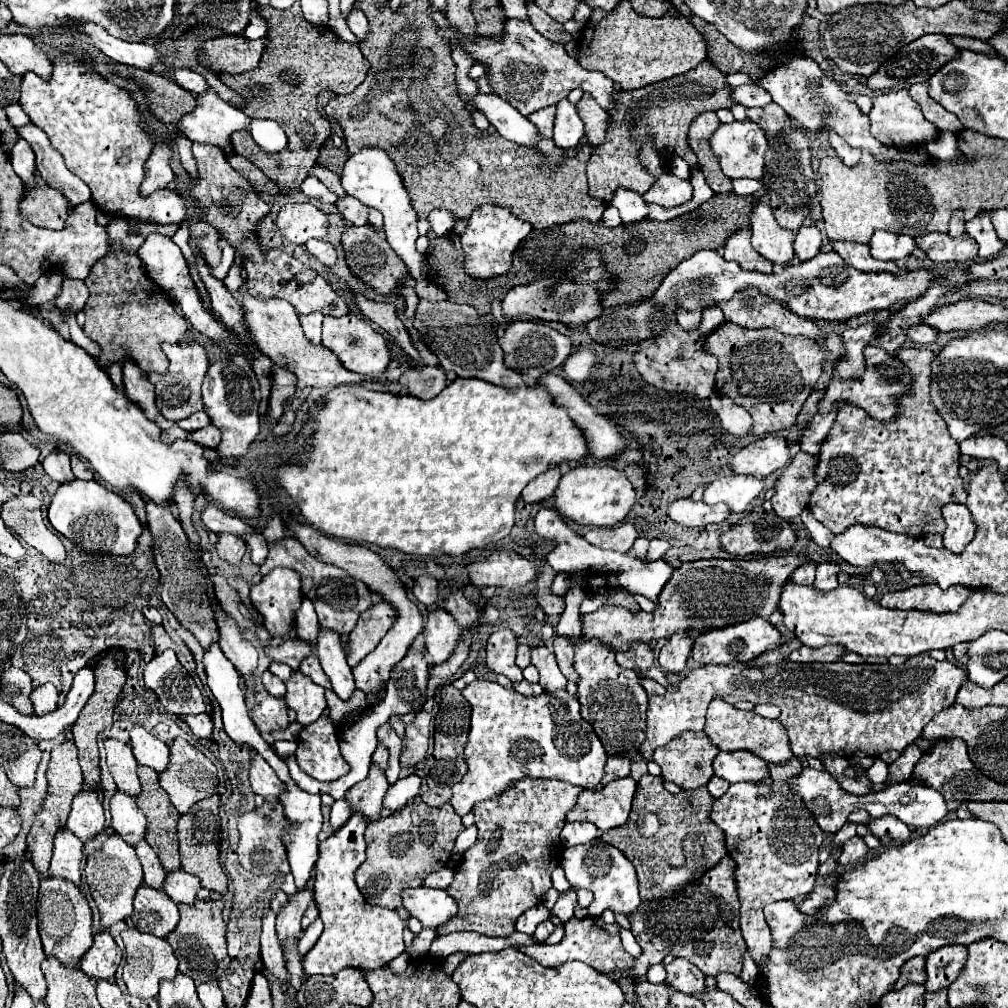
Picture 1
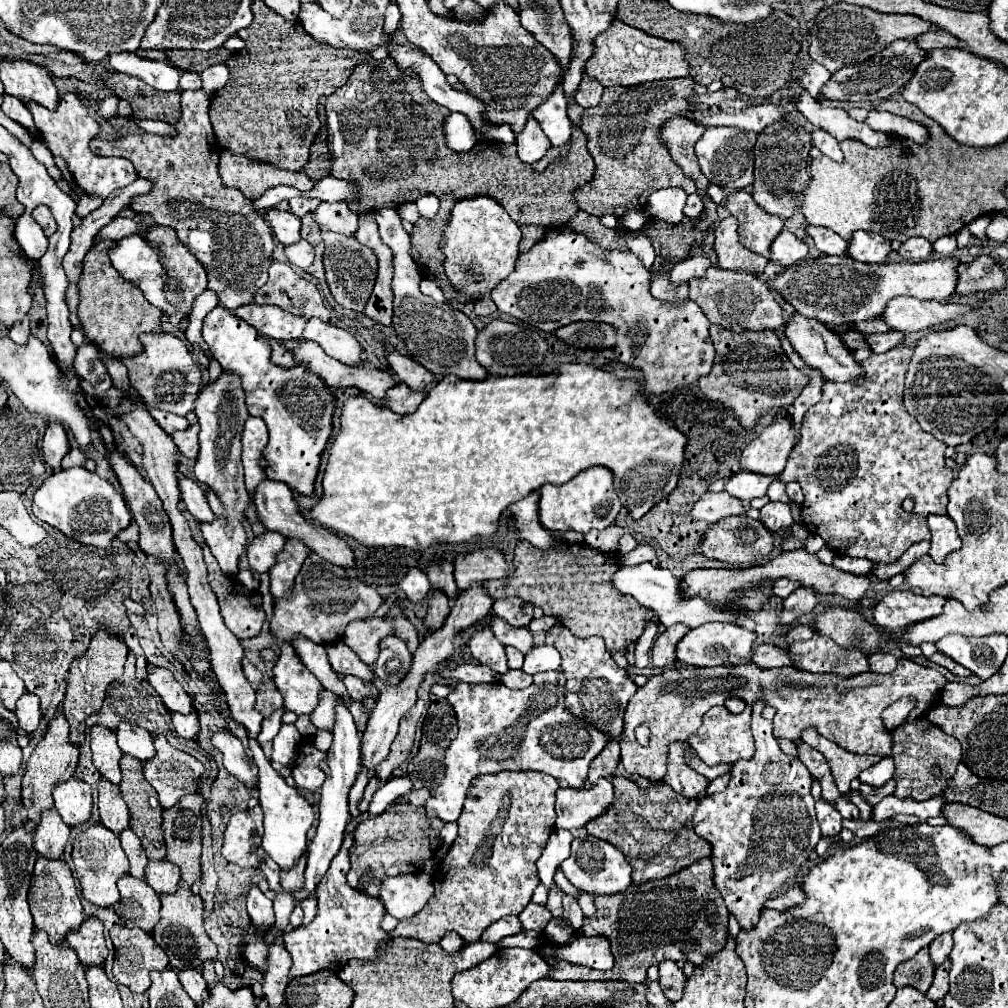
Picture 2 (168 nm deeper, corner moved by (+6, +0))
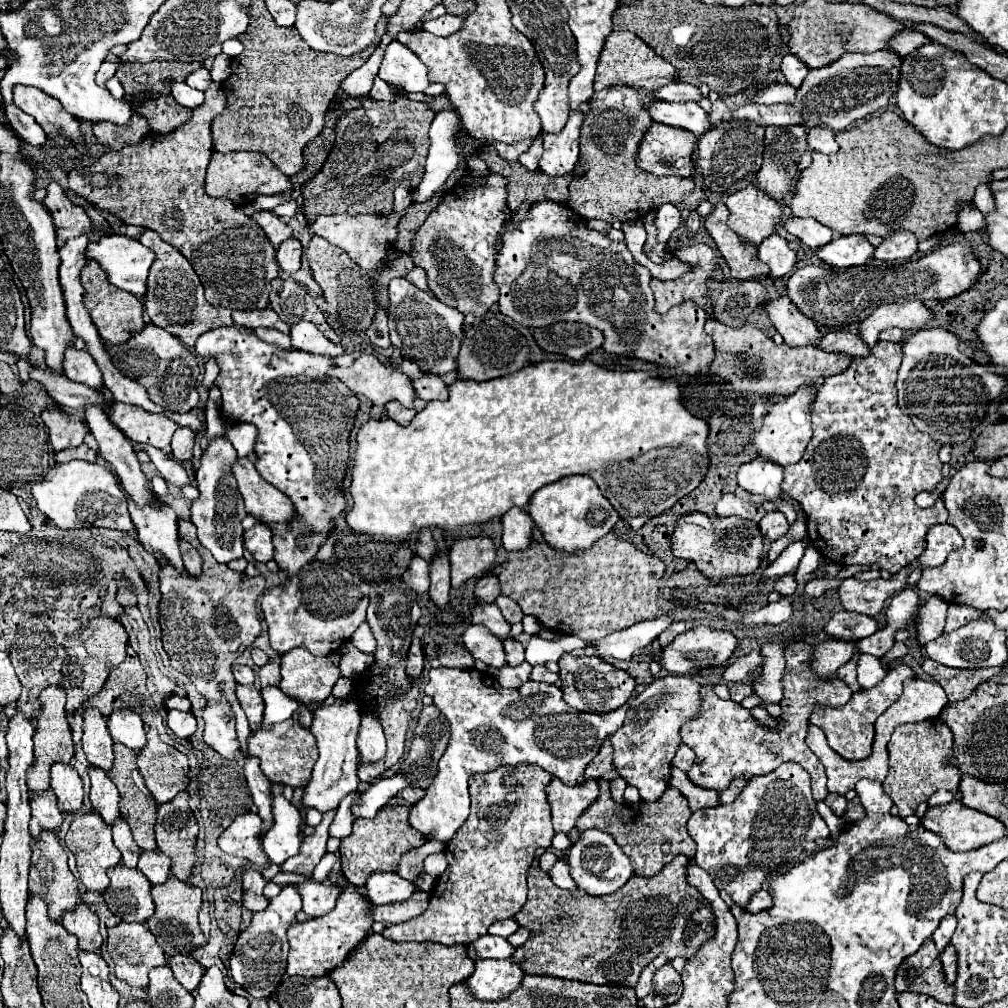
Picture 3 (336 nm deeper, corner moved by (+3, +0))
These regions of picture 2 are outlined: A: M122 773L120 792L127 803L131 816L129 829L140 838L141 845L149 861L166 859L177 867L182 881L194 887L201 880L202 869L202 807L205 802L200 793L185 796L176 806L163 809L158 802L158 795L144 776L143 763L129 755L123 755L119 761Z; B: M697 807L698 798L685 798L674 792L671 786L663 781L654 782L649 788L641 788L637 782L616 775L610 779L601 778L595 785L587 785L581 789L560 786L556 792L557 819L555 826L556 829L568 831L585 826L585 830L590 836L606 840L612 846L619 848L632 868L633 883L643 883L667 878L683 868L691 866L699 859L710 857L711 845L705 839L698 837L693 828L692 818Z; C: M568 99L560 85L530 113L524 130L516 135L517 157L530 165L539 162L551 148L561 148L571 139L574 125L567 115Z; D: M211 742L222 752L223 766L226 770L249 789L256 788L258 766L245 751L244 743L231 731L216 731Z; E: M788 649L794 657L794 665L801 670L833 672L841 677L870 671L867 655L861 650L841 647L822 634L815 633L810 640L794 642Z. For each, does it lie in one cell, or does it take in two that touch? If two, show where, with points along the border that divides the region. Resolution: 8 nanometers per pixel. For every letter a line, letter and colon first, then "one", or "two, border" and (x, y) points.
A: two, border (164, 809), (161, 815), (161, 827), (166, 858)
B: two, border (610, 779), (614, 790), (612, 804), (599, 817), (595, 817), (584, 825)
C: two, border (530, 117), (540, 126), (542, 132), (552, 145)
D: one
E: one

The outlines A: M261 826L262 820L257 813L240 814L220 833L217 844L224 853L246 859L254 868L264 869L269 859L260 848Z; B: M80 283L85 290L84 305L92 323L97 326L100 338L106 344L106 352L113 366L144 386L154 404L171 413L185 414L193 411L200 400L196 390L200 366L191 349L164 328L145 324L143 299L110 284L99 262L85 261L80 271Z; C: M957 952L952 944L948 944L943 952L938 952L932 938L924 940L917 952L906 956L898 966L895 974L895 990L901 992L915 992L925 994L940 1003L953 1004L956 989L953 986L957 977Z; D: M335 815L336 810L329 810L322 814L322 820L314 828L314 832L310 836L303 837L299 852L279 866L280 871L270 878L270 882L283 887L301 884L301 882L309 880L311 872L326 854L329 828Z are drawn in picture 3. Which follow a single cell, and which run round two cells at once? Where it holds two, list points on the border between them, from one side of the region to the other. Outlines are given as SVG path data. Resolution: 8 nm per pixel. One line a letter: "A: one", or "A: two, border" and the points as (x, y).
A: one
B: two, border (145, 325), (121, 343), (106, 344)
C: two, border (940, 953), (939, 960), (944, 973), (944, 979), (952, 985)
D: two, border (280, 871), (307, 873), (309, 875)

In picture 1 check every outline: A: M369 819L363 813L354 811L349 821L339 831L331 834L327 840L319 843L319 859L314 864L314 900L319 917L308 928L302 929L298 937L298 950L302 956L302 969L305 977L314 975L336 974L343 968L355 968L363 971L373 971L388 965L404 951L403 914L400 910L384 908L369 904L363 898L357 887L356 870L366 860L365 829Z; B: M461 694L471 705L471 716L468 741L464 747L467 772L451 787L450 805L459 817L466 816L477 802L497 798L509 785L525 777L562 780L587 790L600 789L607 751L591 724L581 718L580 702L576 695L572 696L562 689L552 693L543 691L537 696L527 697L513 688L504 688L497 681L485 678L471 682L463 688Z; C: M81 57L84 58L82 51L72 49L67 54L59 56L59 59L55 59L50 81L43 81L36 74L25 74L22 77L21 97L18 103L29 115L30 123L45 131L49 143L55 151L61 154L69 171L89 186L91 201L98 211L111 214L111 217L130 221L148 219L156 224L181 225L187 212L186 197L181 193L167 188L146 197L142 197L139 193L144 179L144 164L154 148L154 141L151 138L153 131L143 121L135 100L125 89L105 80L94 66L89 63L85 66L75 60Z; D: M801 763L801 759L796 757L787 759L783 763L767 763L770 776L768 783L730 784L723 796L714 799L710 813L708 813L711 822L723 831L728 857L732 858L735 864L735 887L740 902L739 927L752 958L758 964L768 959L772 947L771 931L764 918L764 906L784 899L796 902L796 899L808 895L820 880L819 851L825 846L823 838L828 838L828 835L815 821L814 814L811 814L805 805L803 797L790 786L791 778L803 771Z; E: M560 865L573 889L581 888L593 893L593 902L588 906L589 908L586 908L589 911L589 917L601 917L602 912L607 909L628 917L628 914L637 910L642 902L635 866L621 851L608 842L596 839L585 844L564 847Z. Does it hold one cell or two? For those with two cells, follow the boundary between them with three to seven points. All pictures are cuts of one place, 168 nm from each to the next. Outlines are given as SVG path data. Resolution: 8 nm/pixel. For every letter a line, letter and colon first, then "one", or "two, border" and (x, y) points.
A: two, border (319, 916), (323, 925), (322, 931), (314, 944), (302, 957)
B: one
C: one
D: one
E: one

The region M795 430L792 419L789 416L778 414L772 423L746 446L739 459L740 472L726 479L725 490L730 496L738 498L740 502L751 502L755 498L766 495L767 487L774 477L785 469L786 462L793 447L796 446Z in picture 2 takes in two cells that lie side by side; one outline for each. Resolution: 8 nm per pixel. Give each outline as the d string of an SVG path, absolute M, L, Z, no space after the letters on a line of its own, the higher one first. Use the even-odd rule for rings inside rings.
M778 414L772 423L746 446L739 459L740 470L775 477L785 469L793 447L795 430L789 416Z
M740 470L740 472L736 472L732 477L726 479L724 492L738 498L741 503L751 502L755 498L766 495L767 487L773 479L774 477L771 476Z

